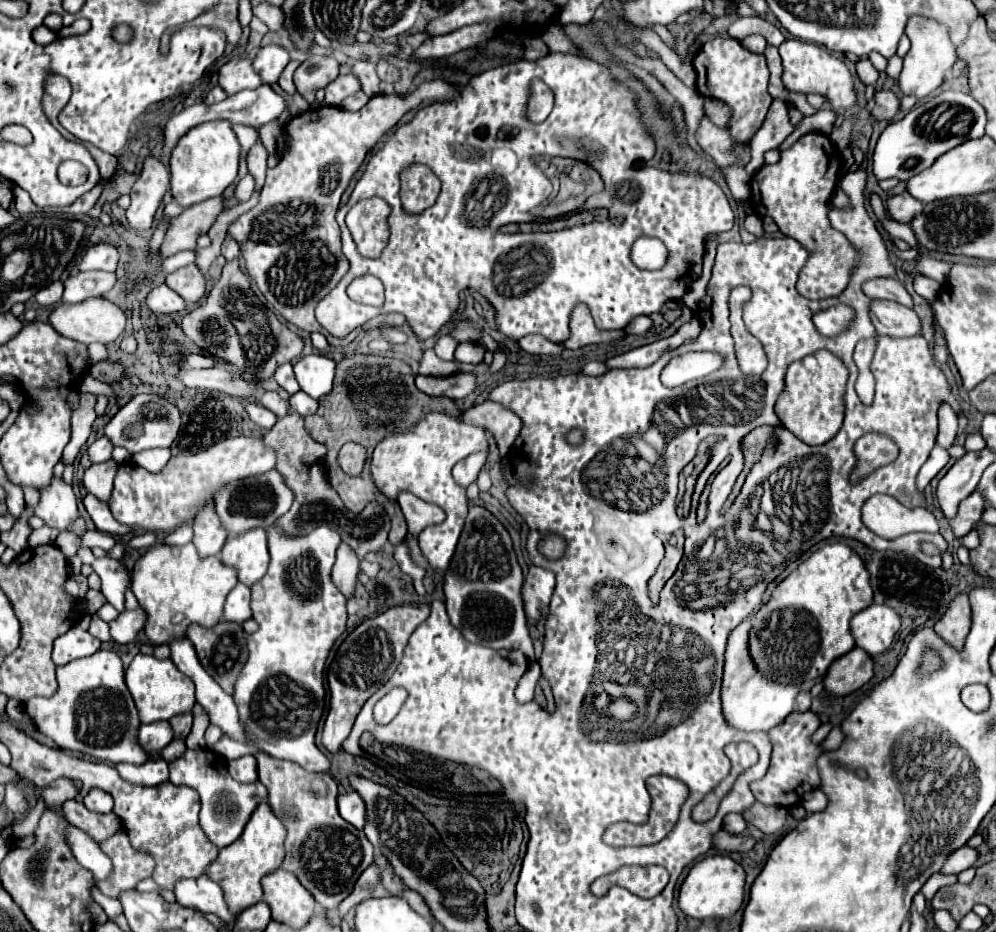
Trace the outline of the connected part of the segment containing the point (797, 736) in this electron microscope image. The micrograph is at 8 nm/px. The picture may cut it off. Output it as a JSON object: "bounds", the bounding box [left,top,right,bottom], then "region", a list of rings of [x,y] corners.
{"bounds":[750,712,826,806],"region":[[[792,712],[782,724],[774,726],[768,734],[772,740],[772,760],[764,778],[750,784],[750,789],[758,802],[768,806],[794,806],[800,802],[804,790],[814,790],[820,786],[818,758],[826,752],[820,744],[812,742],[812,734],[818,730],[820,718],[814,712]]]}

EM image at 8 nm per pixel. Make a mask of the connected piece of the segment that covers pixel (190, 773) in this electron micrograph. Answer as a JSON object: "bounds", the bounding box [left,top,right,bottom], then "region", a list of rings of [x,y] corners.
{"bounds":[170,748,268,848],"region":[[[208,748],[186,750],[180,758],[172,760],[170,762],[170,782],[188,786],[200,794],[200,800],[202,800],[200,826],[206,832],[206,836],[210,838],[210,842],[216,844],[218,848],[232,844],[242,834],[254,808],[268,796],[262,782],[252,782],[252,784],[236,782],[226,772],[226,760]]]}

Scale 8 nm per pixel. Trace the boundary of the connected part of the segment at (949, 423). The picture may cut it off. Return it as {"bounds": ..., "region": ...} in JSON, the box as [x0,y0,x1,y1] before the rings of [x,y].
{"bounds":[938,404,958,448],"region":[[[942,404],[938,410],[938,420],[940,420],[940,432],[938,432],[938,444],[942,448],[950,448],[954,444],[958,430],[958,417],[952,410],[950,404]]]}

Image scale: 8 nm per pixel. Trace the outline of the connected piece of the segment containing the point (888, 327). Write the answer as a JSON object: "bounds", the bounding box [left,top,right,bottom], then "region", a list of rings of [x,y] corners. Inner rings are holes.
{"bounds":[872,300,920,338],"region":[[[874,300],[872,302],[872,324],[876,326],[878,336],[890,338],[912,338],[920,336],[920,318],[914,310],[894,304],[888,300]]]}

